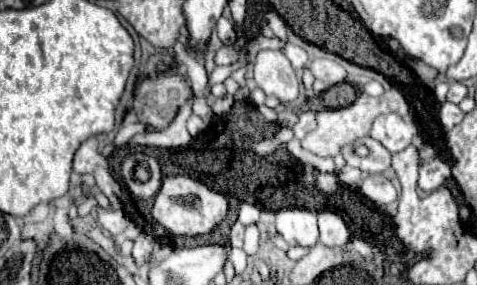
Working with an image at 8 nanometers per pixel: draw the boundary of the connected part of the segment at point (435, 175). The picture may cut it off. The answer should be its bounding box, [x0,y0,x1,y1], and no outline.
[419,157,451,193]

